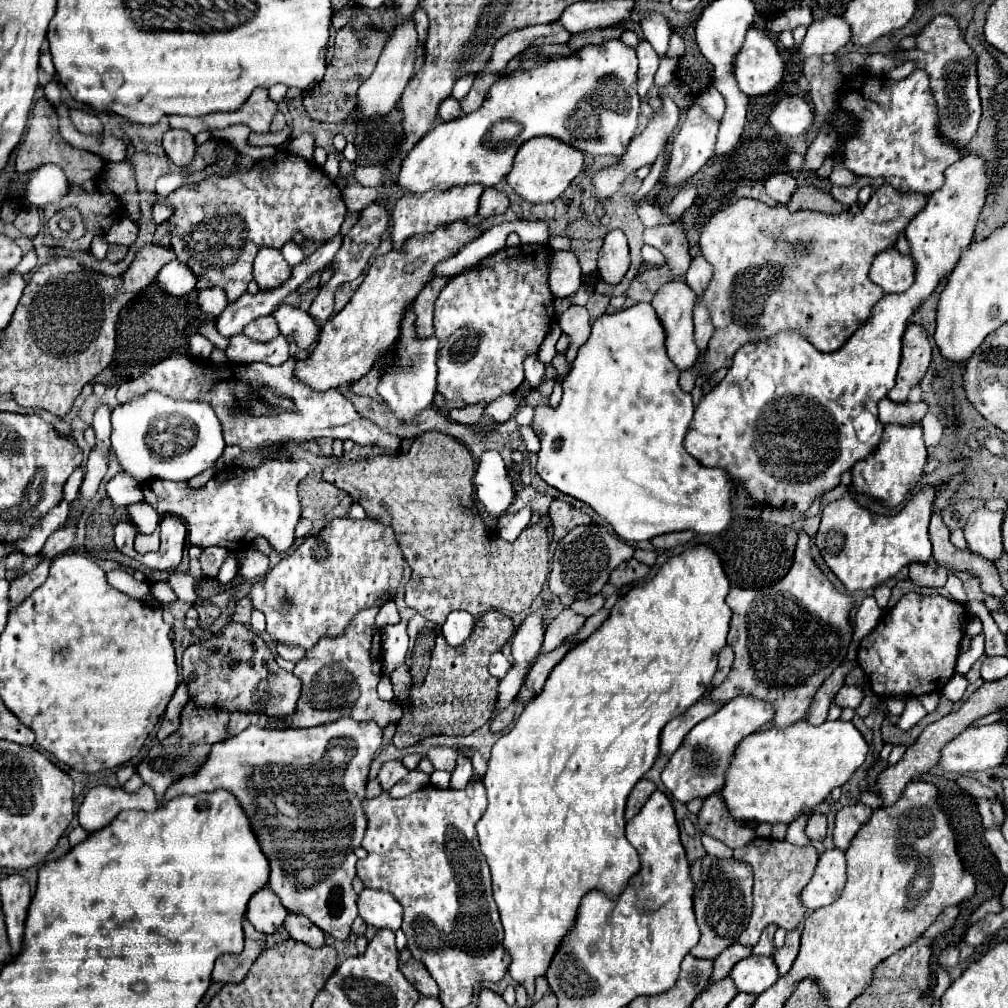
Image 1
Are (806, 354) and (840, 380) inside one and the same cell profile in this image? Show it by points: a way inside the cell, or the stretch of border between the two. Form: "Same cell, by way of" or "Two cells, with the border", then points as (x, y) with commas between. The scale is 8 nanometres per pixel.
Same cell, by way of (825, 368)

